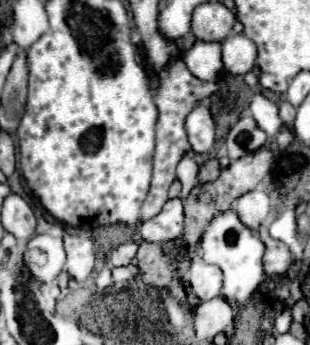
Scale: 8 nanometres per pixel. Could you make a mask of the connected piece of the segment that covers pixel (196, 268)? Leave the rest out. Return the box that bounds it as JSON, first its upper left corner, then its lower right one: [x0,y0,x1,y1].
[188,259,222,301]

